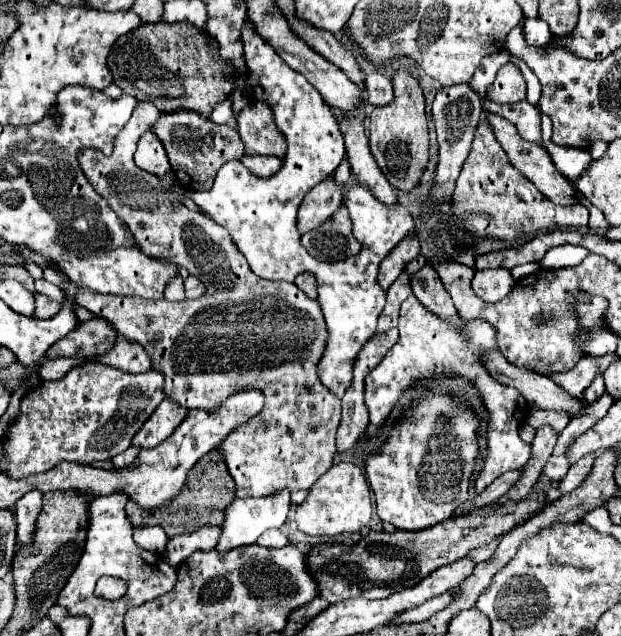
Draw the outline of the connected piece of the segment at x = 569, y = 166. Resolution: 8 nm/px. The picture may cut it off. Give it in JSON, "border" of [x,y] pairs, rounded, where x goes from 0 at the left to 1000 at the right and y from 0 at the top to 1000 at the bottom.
{"border":[[[873,181],[873,219],[876,219],[876,231],[886,241],[895,266],[921,288],[928,288],[928,281],[937,275],[937,269],[947,266],[950,259],[950,244],[944,234],[911,231],[889,225],[886,219],[886,206],[889,206],[889,190],[882,181]]]}

